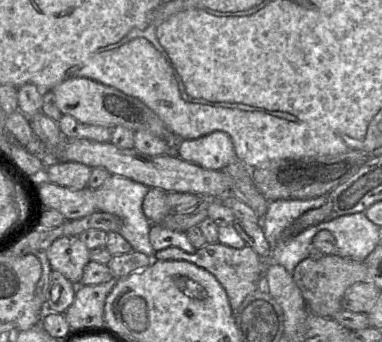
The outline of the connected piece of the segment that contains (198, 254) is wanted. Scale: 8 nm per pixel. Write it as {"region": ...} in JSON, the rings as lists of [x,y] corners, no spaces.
{"region":[[[219,242],[207,243],[197,249],[193,254],[188,254],[177,247],[169,247],[155,252],[154,260],[159,261],[187,261],[212,274],[227,293],[231,309],[234,313],[244,299],[262,288],[264,283],[265,260],[263,260],[252,248],[245,245],[236,249]]]}

